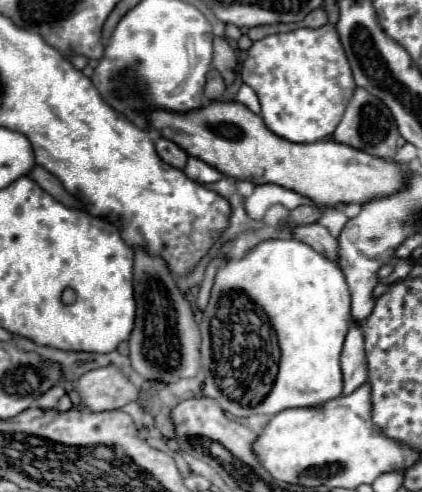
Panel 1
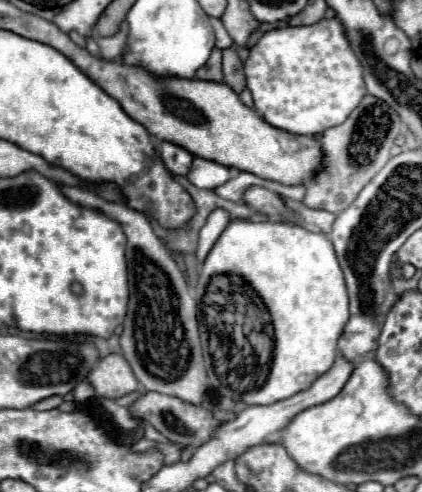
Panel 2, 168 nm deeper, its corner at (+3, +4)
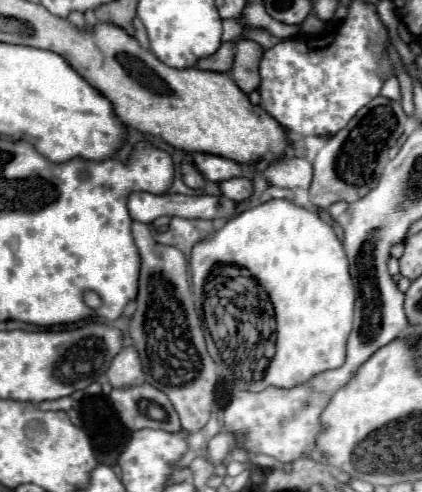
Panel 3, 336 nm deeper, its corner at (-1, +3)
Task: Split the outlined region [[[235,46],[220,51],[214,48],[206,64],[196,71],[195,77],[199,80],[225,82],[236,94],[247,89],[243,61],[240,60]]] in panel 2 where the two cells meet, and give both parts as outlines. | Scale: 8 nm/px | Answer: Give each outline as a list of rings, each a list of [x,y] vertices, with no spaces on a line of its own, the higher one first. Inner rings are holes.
[[[235,46],[225,48],[222,51],[223,55],[223,81],[228,84],[236,94],[241,94],[244,89],[247,89],[245,72],[243,69],[243,61],[240,60]]]
[[[214,48],[206,64],[196,71],[195,77],[199,80],[223,82],[223,55],[222,51]]]

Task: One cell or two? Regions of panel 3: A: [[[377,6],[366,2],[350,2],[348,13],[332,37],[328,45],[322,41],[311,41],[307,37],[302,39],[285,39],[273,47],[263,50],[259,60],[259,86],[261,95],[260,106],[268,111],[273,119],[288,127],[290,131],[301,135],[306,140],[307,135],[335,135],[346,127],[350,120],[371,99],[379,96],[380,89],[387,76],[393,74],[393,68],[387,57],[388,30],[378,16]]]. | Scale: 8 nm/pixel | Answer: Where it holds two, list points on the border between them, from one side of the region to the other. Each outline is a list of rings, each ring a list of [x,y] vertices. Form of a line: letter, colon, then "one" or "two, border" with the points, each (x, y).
A: one

